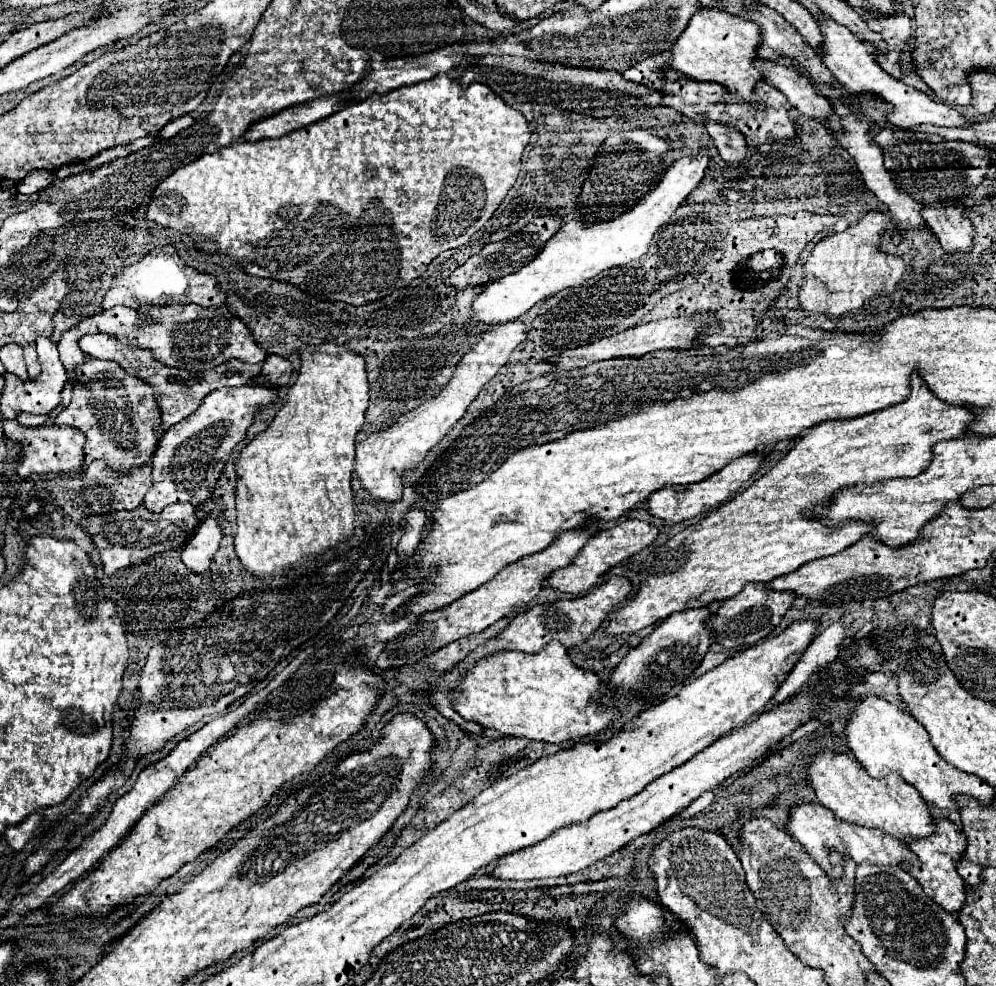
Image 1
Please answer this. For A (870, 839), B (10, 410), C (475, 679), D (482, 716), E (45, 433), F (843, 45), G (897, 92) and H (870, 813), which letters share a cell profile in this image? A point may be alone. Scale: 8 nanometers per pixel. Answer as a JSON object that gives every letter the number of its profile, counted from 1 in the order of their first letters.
{"A":1,"B":2,"C":3,"D":3,"E":4,"F":5,"G":5,"H":6}

